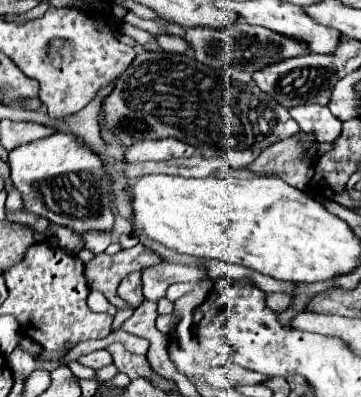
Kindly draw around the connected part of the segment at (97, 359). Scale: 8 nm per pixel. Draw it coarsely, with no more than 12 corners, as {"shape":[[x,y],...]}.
{"shape":[[106,350],[90,352],[80,358],[88,368],[100,370],[112,364]]}

